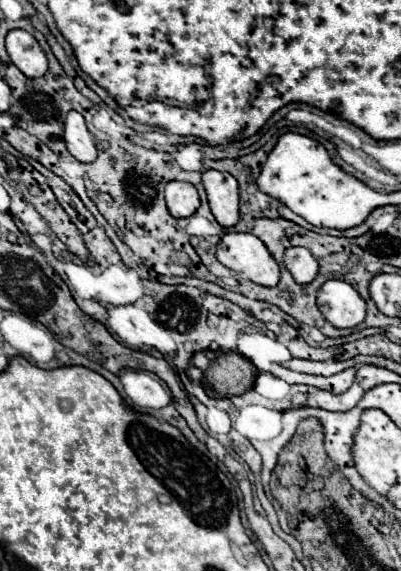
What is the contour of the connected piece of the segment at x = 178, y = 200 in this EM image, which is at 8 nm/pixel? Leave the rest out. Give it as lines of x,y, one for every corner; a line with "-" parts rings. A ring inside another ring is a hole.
169,182
165,186
165,200
175,218
189,218
199,208
199,194
189,182

